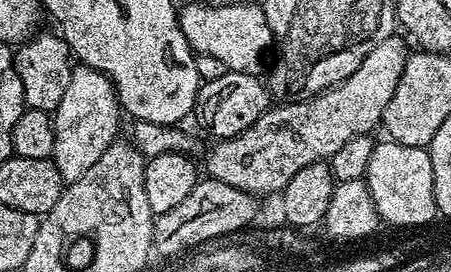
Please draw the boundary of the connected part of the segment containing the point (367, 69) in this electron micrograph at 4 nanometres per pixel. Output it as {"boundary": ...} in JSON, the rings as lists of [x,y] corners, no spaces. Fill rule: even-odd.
{"boundary":[[[394,36],[375,44],[375,48],[371,48],[371,52],[363,56],[363,64],[359,64],[359,68],[355,68],[355,72],[351,72],[351,76],[338,86],[330,86],[323,93],[314,94],[304,100],[282,101],[266,110],[265,114],[259,116],[259,120],[255,120],[255,124],[251,124],[251,128],[247,128],[242,134],[214,141],[214,146],[205,158],[205,166],[203,162],[204,173],[223,184],[231,184],[231,188],[239,188],[254,196],[277,196],[284,191],[291,176],[295,176],[295,172],[299,172],[301,168],[307,168],[307,164],[329,160],[349,140],[370,135],[373,129],[381,126],[383,112],[391,101],[391,96],[395,96],[399,76],[403,76],[407,49],[405,50],[406,39],[400,37]]]}

